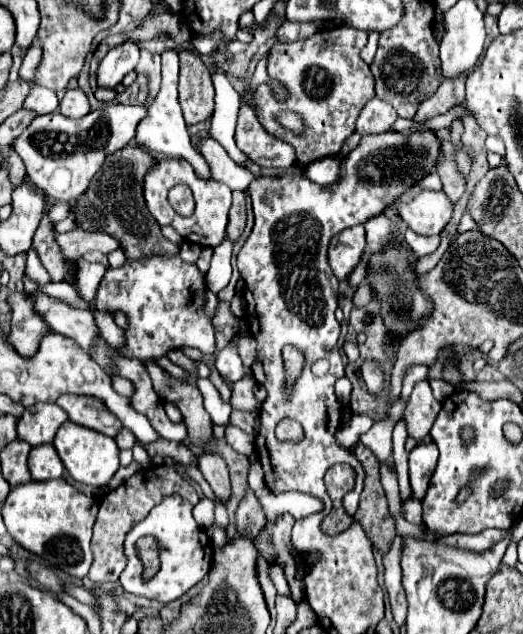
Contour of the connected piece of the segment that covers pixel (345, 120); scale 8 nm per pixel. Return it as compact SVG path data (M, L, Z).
M347 24L337 28L323 28L315 32L311 38L299 42L275 42L267 58L267 72L271 78L283 82L289 88L291 98L285 106L303 118L305 128L301 134L295 134L277 122L279 102L273 98L271 90L265 84L261 84L255 94L259 122L265 126L269 134L277 136L279 140L295 148L299 166L307 166L313 160L325 156L335 156L341 150L345 138L353 134L355 120L361 108L375 96L375 82L371 70L359 56L365 44L367 32L351 28Z

